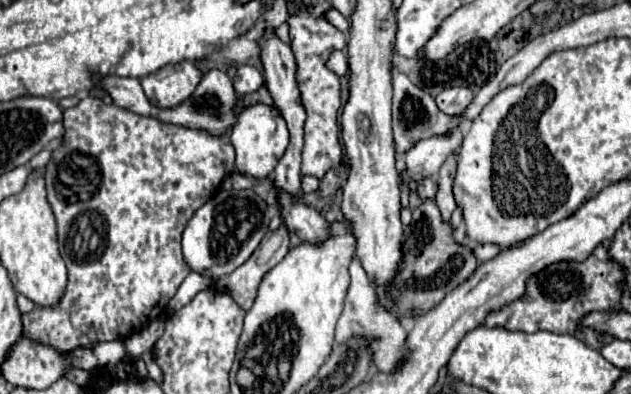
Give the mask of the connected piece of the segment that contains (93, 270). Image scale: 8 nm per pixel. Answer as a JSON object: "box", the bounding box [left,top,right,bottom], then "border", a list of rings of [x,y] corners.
{"box":[22,95,234,353],"border":[[[92,95],[64,111],[64,127],[64,143],[44,167],[44,177],[48,201],[58,223],[60,255],[68,267],[66,293],[60,297],[60,303],[34,307],[22,315],[22,321],[26,337],[66,353],[96,341],[126,339],[162,315],[190,273],[182,261],[180,233],[188,217],[220,189],[222,177],[234,171],[234,149],[228,133],[222,141],[202,131],[158,123],[152,117],[136,115],[118,105],[106,105]]]}

